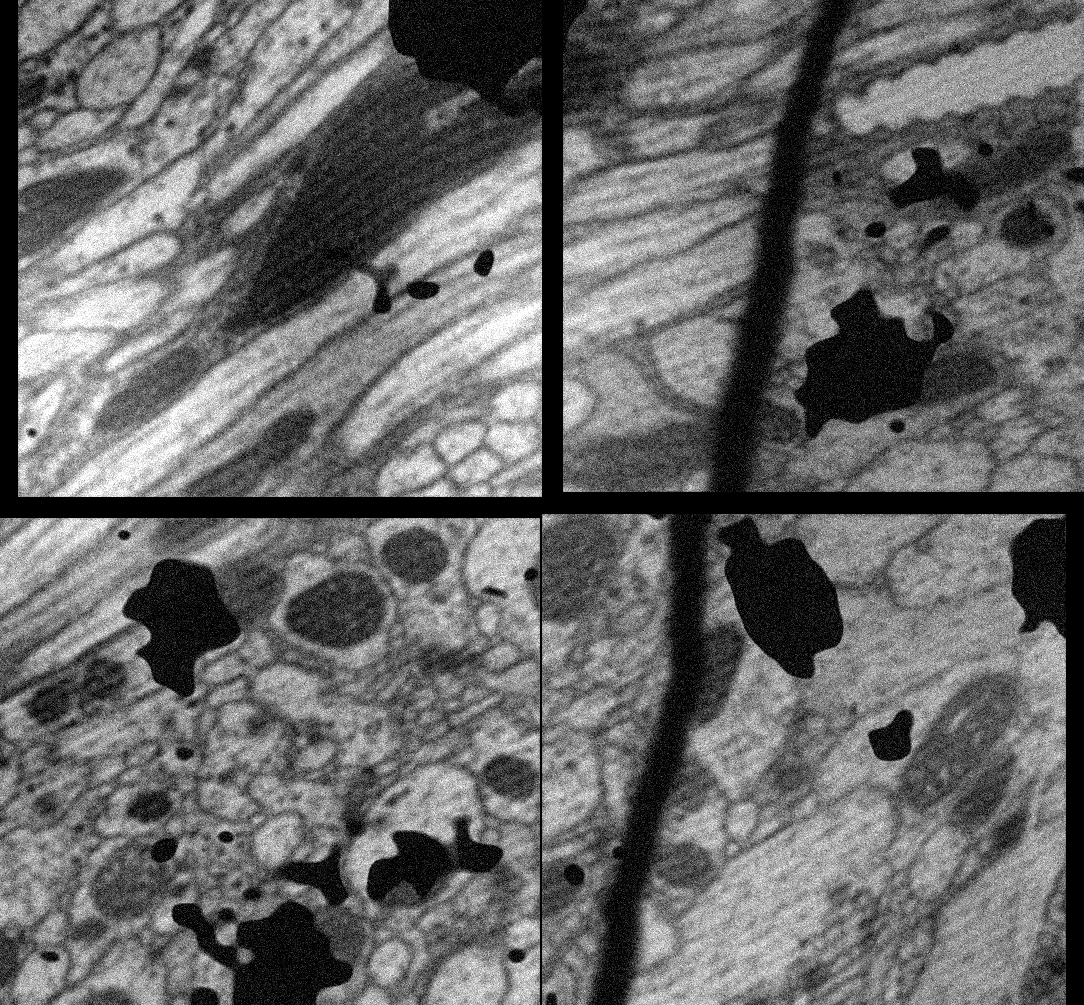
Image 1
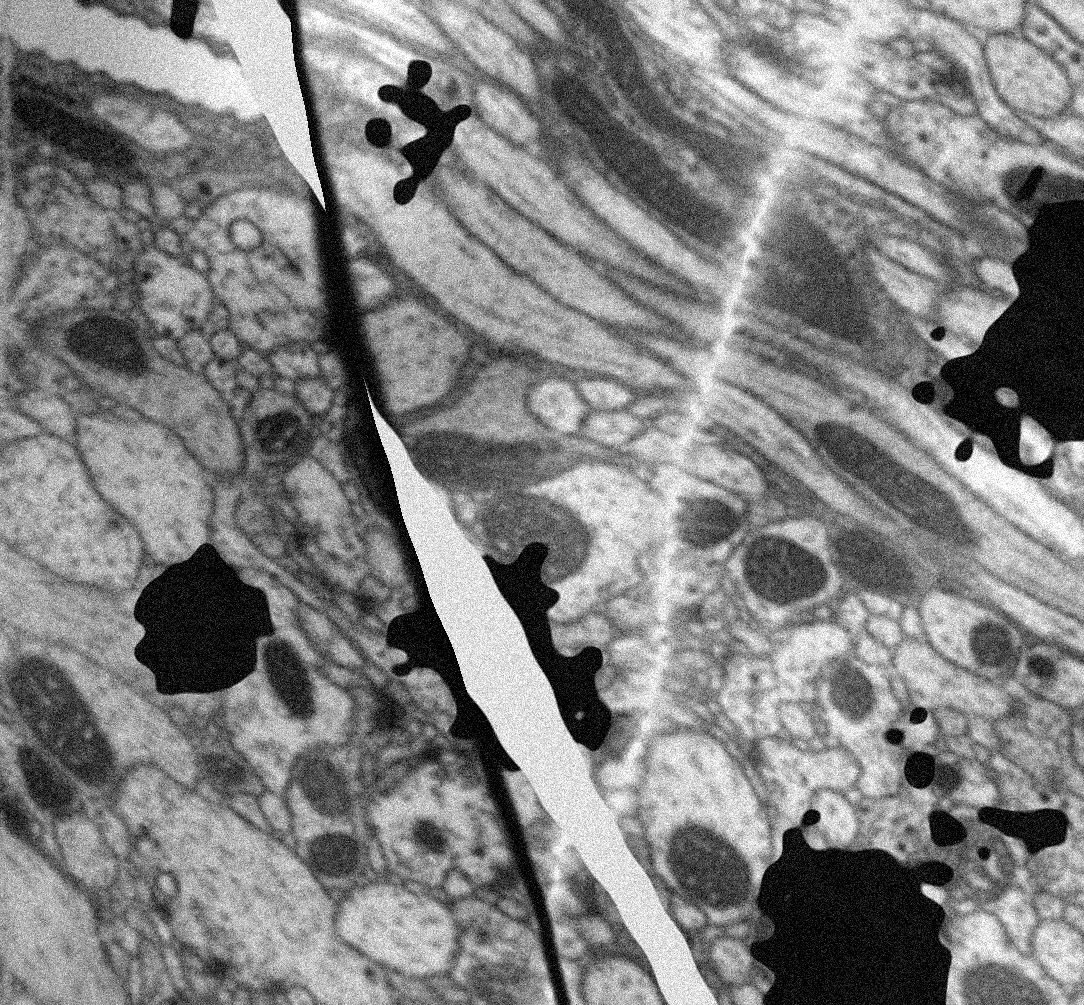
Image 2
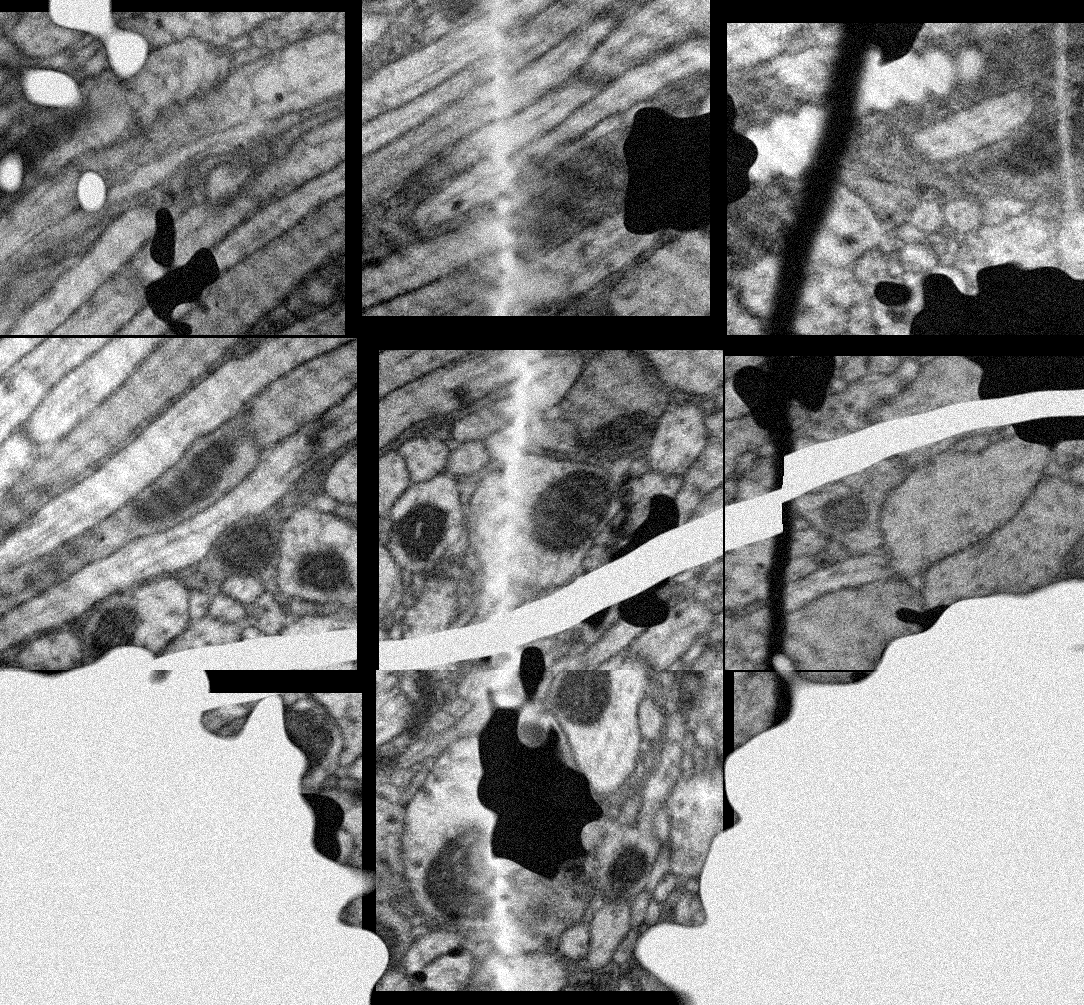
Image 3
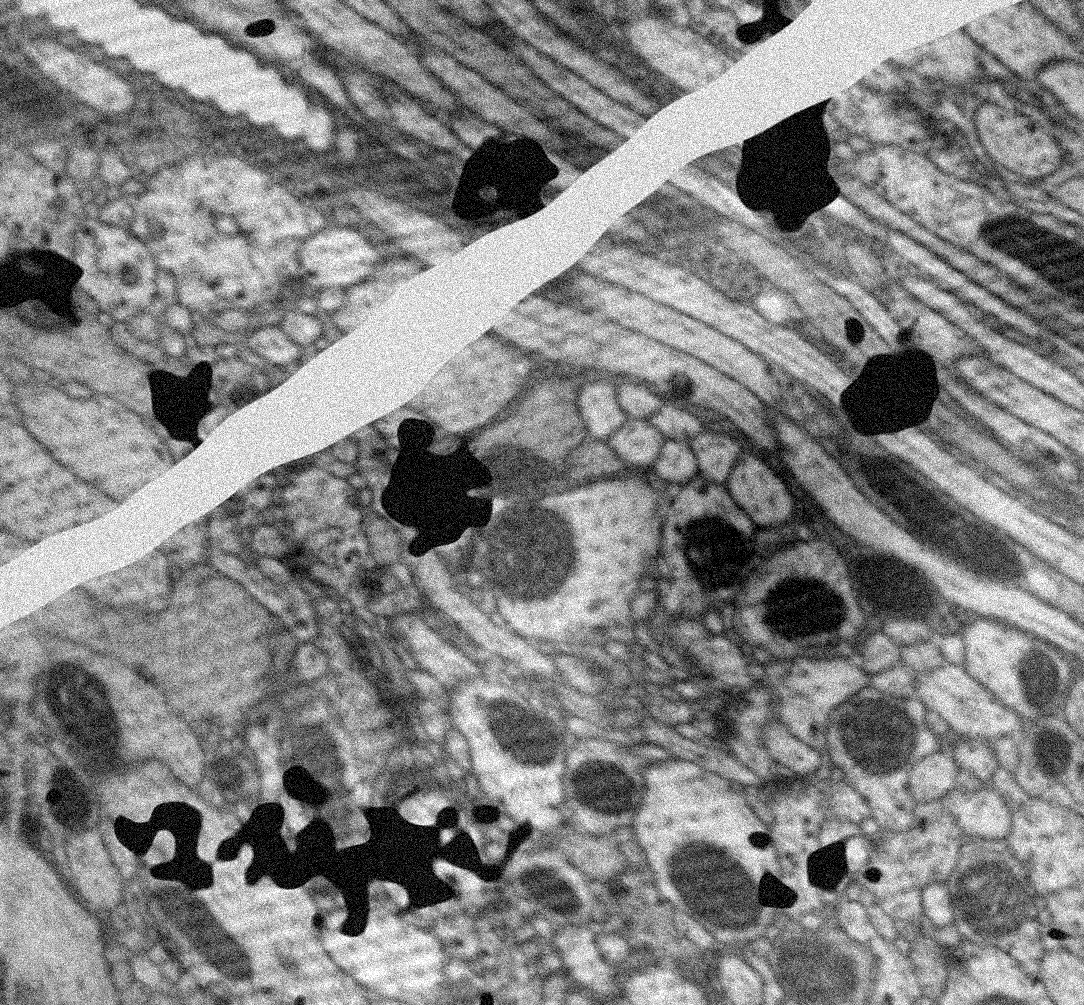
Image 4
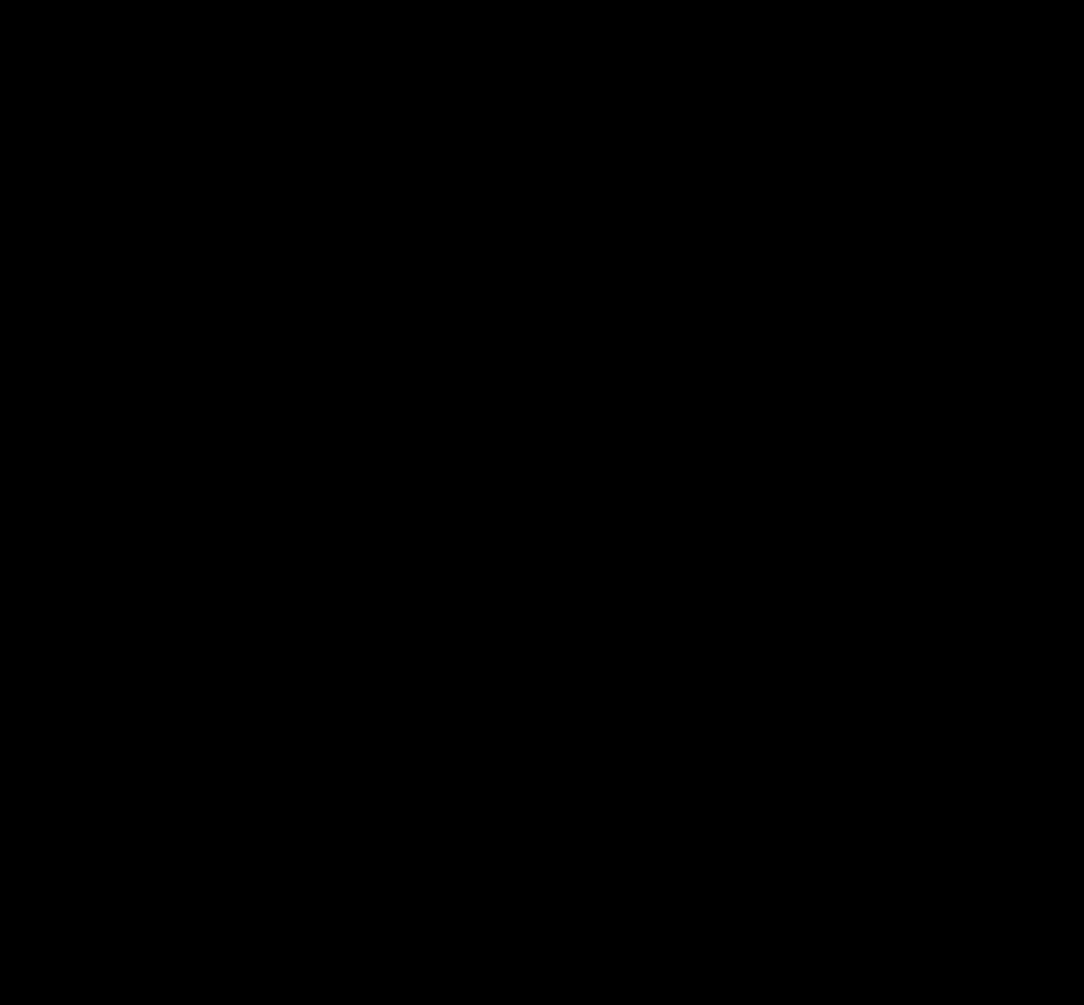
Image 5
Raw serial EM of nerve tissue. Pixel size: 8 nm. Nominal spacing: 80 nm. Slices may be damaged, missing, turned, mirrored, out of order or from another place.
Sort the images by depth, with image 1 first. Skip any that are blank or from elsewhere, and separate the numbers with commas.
1, 2, 4, 3

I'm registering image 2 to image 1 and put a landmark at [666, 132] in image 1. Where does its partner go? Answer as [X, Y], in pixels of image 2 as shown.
[492, 98]

